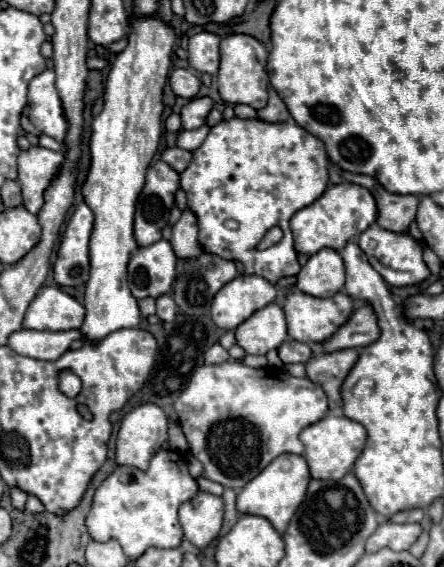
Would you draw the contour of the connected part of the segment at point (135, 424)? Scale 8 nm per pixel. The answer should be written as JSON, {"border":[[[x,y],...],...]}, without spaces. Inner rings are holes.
{"border":[[[143,404],[133,408],[121,422],[115,444],[115,462],[145,472],[151,456],[167,440],[167,426],[167,414],[159,406]]]}

